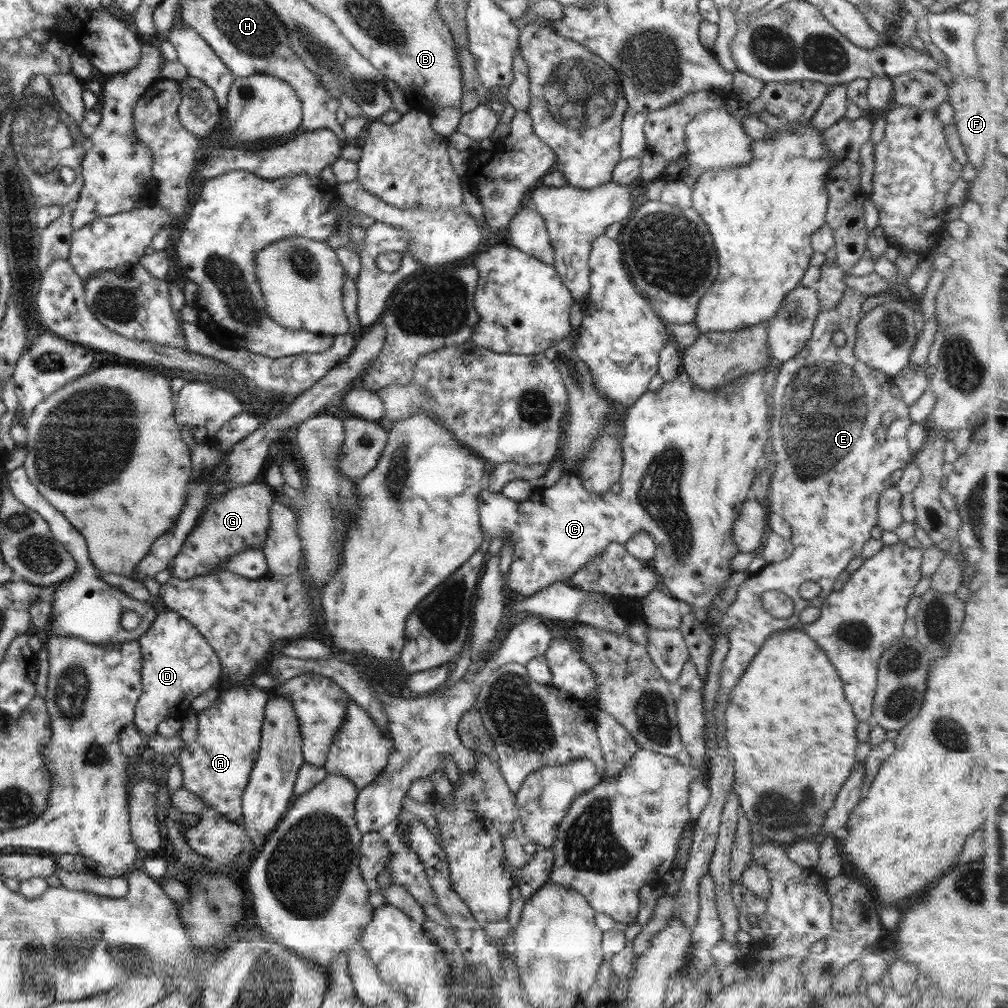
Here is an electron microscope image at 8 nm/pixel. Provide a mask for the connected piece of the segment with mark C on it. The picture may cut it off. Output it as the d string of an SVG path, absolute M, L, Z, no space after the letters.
M766 367L757 370L756 372L749 372L744 377L726 384L726 386L718 387L715 390L702 390L692 383L690 377L680 370L676 375L674 381L664 382L662 389L658 391L646 391L637 401L627 409L627 415L623 419L621 440L621 451L623 452L623 467L621 470L621 492L613 493L611 490L603 495L591 493L588 489L583 487L581 479L574 472L565 471L560 480L549 488L535 486L535 490L529 499L523 501L510 500L506 498L501 492L490 492L488 489L482 489L478 497L478 510L480 515L481 529L484 531L484 536L489 538L492 536L500 536L502 540L508 538L514 546L514 554L512 563L509 569L509 576L506 581L506 588L508 591L516 592L521 595L521 598L532 596L536 592L551 586L551 584L558 582L566 582L572 578L572 575L582 568L591 558L597 557L610 543L618 543L625 545L632 536L645 530L656 543L656 552L654 558L650 562L653 569L658 576L658 584L660 588L673 597L676 601L686 602L690 606L691 611L695 609L704 609L712 617L704 621L706 632L713 633L717 620L717 607L719 604L720 591L722 591L722 584L730 579L733 573L731 560L739 552L736 543L732 536L732 527L734 521L741 513L743 502L747 497L751 496L751 484L754 477L757 476L758 468L762 462L767 460L770 430L766 426L767 410L770 408L770 387L766 386L765 374Z

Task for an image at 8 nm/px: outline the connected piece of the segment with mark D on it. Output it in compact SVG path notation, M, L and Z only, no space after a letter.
M159 609L156 620L137 641L142 654L142 694L135 706L134 726L146 738L158 734L156 727L170 718L183 721L191 708L191 702L202 692L219 687L223 668L206 639L186 618L176 611Z

